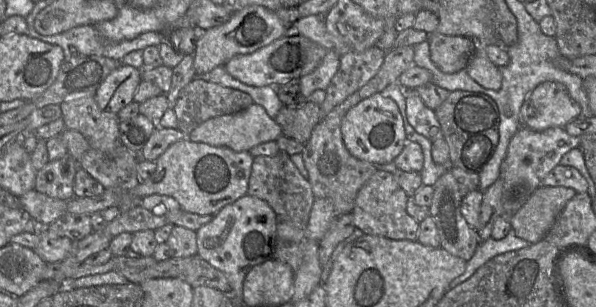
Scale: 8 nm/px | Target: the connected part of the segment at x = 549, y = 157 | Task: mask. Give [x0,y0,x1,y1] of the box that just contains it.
[499,126,580,216]

